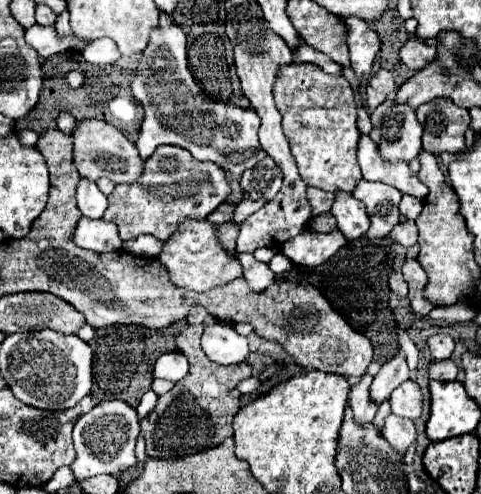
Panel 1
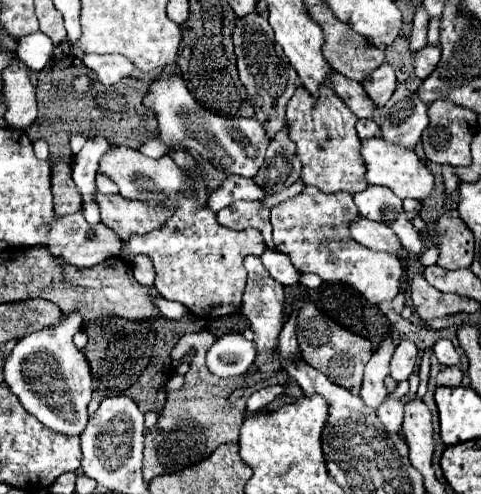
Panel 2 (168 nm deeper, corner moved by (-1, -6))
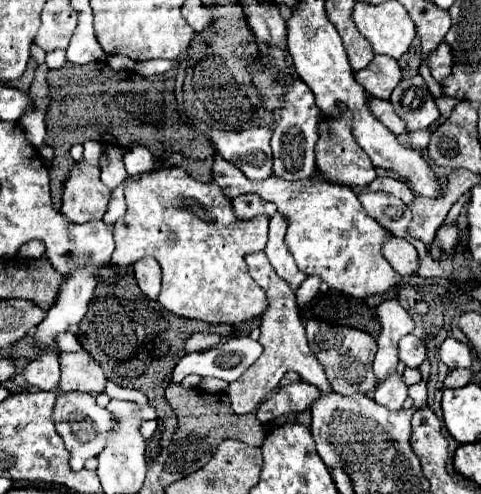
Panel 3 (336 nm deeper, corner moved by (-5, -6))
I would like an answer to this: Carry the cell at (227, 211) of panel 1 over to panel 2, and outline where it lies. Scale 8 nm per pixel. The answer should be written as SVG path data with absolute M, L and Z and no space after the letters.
M233 201L217 213L217 221L229 229L247 229L257 227L265 241L271 239L271 223L269 209L263 207L261 201Z

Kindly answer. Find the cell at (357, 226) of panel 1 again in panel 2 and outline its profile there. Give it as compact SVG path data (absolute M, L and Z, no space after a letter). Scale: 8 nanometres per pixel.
M359 217L355 223L351 223L351 235L357 243L373 249L373 251L385 251L391 255L401 255L401 243L399 237L391 227L385 223L375 223Z

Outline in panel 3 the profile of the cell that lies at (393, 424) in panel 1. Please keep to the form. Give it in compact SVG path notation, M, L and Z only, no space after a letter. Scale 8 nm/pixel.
M391 375L391 379L385 379L377 391L375 391L375 397L373 397L379 405L387 407L389 411L401 411L403 409L403 403L407 399L407 385L403 383L401 375Z

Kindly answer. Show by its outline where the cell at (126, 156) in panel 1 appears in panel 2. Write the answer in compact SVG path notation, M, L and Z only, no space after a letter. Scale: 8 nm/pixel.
M111 147L99 163L99 173L111 177L125 199L137 199L151 207L163 205L173 209L169 223L161 229L147 235L131 235L119 253L121 259L131 261L137 255L147 255L155 265L155 287L161 297L185 305L195 317L215 319L233 315L241 309L241 295L247 281L243 259L265 251L265 241L259 229L251 227L235 231L219 225L215 211L207 205L197 205L193 185L169 155L149 159L129 147Z

